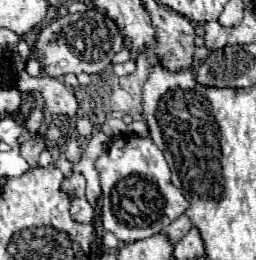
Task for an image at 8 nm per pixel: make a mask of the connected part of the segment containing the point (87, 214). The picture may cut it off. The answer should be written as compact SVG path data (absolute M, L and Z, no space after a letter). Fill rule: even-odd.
M86 197L72 199L70 217L72 217L76 223L92 223L92 219L94 219L94 207L86 201Z

